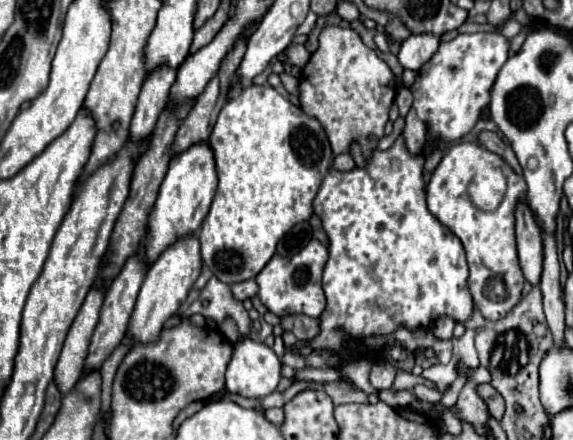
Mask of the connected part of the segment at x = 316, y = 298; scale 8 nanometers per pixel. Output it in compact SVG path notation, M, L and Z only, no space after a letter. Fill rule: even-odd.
M310 240L306 248L302 248L298 254L282 258L274 256L264 270L256 276L256 282L260 286L260 300L262 304L274 312L276 316L286 316L286 314L306 314L312 318L318 318L326 306L326 298L322 292L322 270L328 260L328 250L324 244L318 240Z

